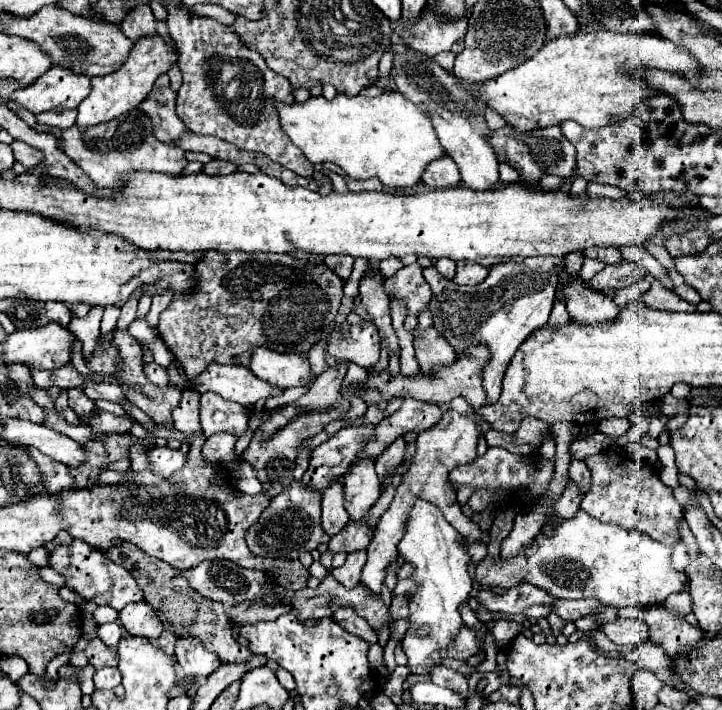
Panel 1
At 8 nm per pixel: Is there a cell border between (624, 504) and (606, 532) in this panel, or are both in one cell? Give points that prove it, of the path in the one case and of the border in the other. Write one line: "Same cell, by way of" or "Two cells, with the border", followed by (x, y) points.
Two cells, with the border (581, 508), (600, 521), (643, 531), (652, 536), (652, 539), (659, 541), (659, 544), (667, 546), (670, 550)

